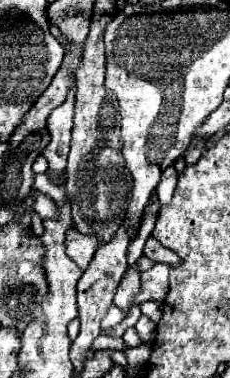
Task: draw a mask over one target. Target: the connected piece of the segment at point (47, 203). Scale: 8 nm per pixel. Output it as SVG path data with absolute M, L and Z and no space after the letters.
M41 196L41 198L37 198L37 208L35 208L35 212L41 216L41 220L47 220L47 218L53 218L55 216L55 212L53 212L53 206L57 206L49 196Z

